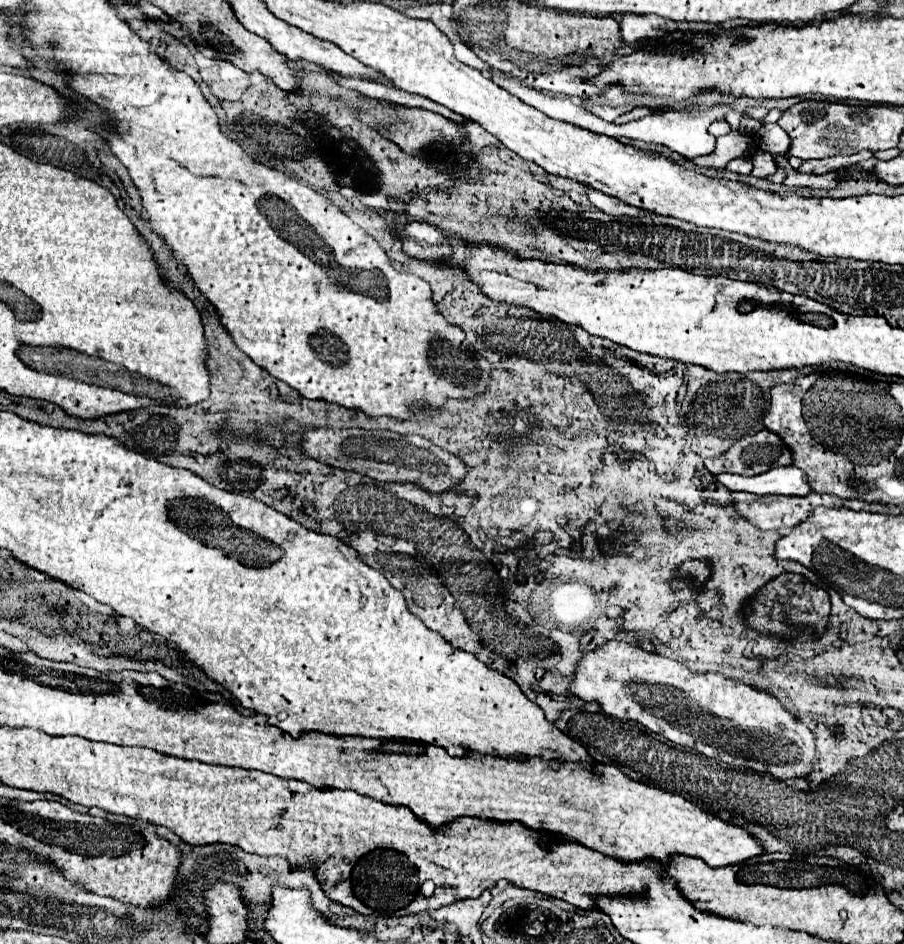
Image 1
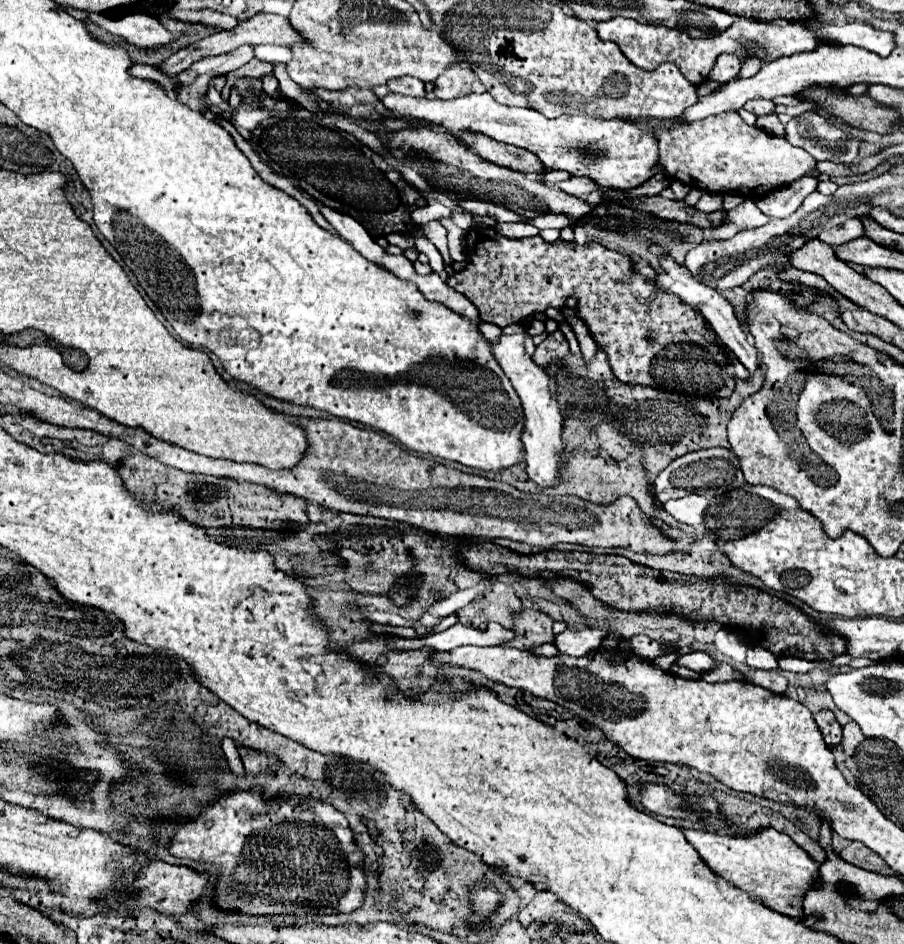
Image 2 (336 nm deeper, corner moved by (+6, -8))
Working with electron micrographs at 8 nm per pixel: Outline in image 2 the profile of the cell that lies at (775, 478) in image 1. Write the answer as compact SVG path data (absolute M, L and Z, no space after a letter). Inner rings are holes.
M688 494L684 498L678 500L670 500L668 504L664 504L664 508L682 524L686 526L696 526L704 522L704 514L706 508L710 506L710 500L706 496L700 494Z

